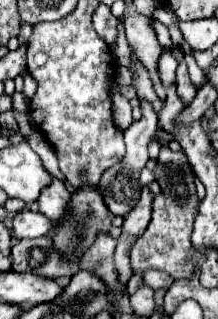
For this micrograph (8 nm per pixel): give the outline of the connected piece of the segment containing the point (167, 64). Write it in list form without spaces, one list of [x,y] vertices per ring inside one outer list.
[[[161,53],[159,57],[159,79],[163,87],[175,85],[175,71],[177,71],[177,61],[171,53]]]

